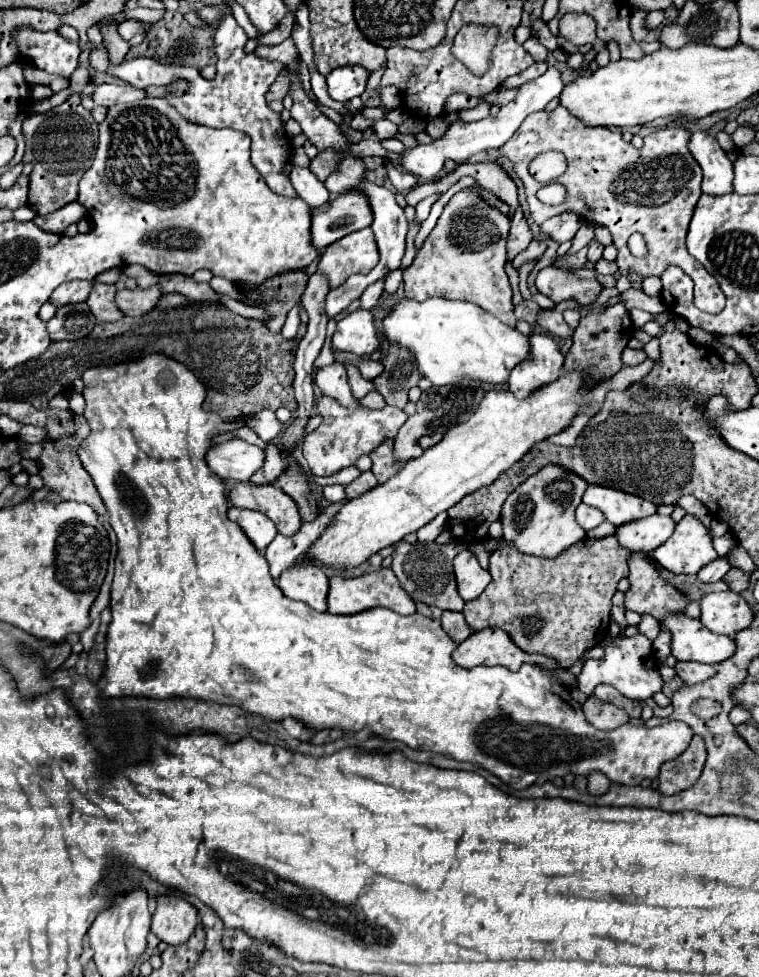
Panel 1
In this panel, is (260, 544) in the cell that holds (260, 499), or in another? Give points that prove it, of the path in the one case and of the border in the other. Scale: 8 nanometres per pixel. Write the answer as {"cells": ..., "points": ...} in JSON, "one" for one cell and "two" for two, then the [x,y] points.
{"cells":"two","points":[[231,506],[248,511],[261,512],[261,514],[272,520],[272,523],[277,527],[278,533]]}

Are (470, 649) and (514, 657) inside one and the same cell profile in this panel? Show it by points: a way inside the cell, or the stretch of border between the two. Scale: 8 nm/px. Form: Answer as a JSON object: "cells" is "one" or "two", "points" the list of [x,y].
{"cells":"one","points":[[495,641]]}

